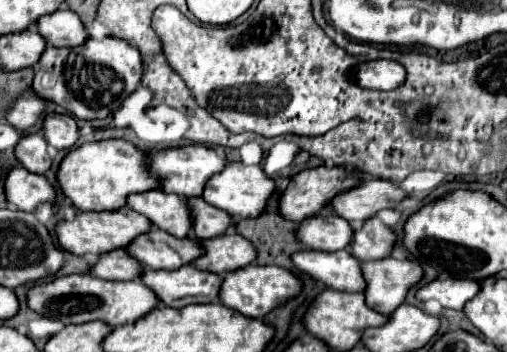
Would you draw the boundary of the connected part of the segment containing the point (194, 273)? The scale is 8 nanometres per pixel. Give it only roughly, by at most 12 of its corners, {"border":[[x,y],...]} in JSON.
{"border":[[194,265],[142,273],[160,303],[218,299],[222,277]]}

